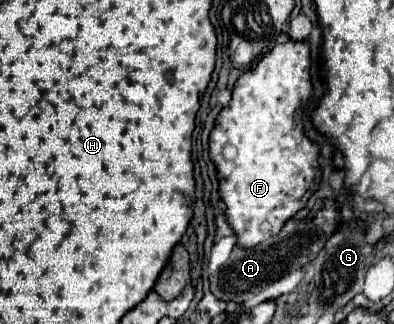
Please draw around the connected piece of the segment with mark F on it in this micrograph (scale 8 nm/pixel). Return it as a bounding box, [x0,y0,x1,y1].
[209,41,321,247]

